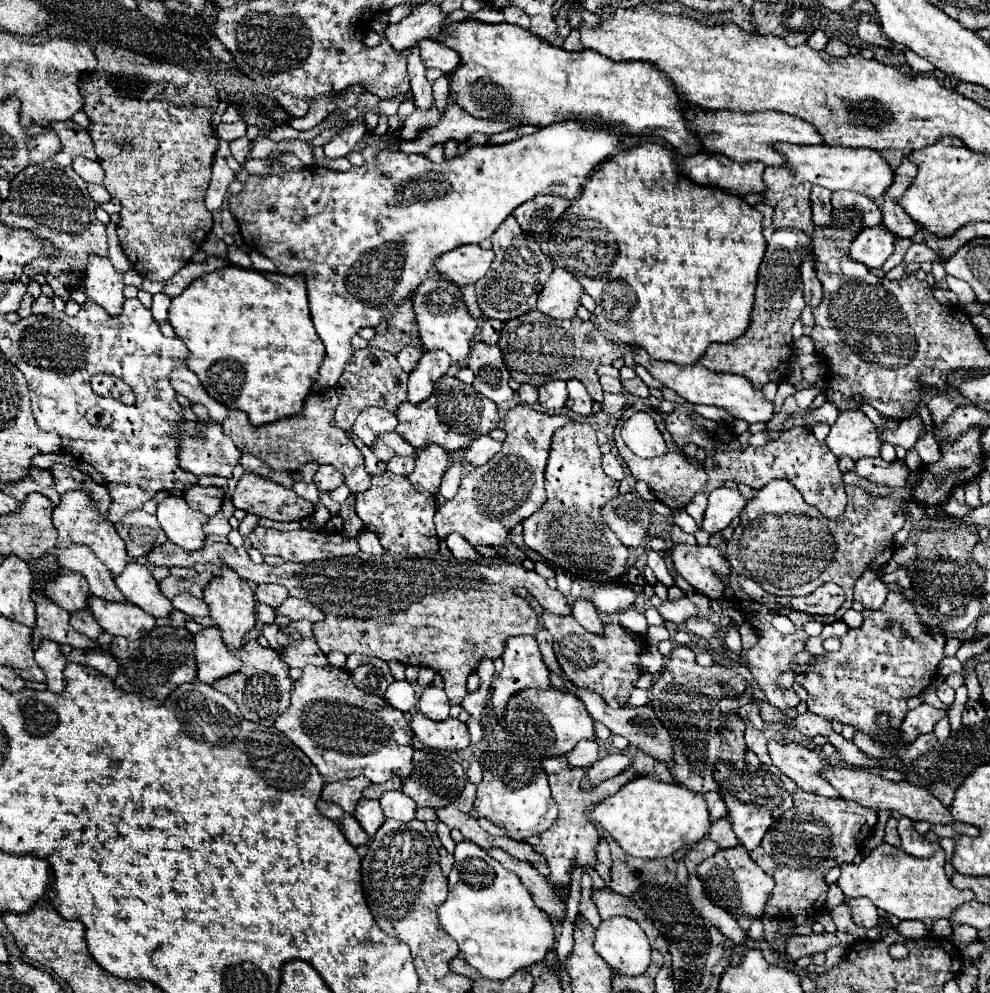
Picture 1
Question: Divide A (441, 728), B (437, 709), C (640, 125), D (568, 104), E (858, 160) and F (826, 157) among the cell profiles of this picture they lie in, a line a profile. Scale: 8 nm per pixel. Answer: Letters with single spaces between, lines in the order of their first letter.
A
B
C D
E F

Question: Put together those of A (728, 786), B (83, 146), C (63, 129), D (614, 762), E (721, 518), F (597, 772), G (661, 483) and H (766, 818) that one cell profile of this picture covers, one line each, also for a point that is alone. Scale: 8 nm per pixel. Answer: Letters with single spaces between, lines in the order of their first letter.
A H
B C
D F
E
G

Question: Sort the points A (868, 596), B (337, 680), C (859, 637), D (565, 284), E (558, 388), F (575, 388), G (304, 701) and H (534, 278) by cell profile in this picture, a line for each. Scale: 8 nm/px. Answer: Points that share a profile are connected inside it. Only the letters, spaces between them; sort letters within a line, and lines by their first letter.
A
B G
C
D
E
F
H

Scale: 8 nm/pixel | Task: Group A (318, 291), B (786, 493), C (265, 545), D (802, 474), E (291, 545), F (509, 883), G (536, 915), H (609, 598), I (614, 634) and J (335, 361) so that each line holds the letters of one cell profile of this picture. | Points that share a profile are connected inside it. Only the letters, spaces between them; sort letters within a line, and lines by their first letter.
A J
B
C E
D
F G
H
I

